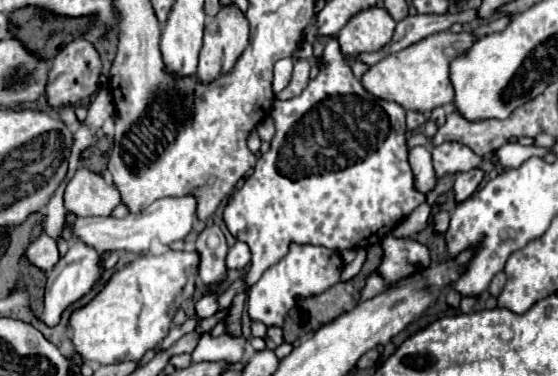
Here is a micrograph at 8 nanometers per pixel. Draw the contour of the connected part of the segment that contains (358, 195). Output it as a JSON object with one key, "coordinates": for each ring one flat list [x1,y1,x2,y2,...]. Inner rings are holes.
{"coordinates":[[336,37,328,39,322,59,326,65,308,81,298,97,288,101,274,99,270,111,276,125,272,147,258,159,254,173,224,207,228,231,248,243,252,251,250,271,246,273,248,285,254,285,270,265,278,263,288,253,290,243,322,245,334,251,368,247,380,243,392,233,394,225,406,219,418,205,426,203,426,195,414,187,414,173,408,165,404,109,394,101,370,95,362,87,352,75,350,65,342,61]]}

